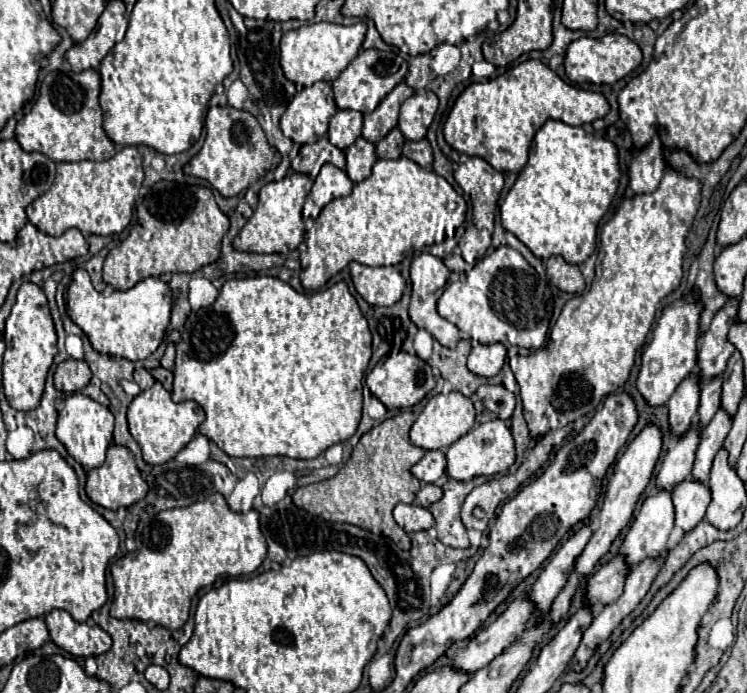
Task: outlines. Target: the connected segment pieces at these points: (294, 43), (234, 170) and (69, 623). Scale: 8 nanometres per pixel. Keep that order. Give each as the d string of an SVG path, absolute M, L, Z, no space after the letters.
M317 22L307 24L297 30L289 30L281 38L281 68L285 76L299 86L313 86L319 80L335 80L349 62L357 56L363 40L365 40L367 24L357 22L351 26L341 26L333 22Z
M215 106L209 108L205 120L205 144L197 156L185 166L185 174L193 174L197 178L207 180L213 188L221 192L221 196L237 196L245 188L249 188L263 172L273 168L275 150L267 144L265 132L261 130L257 118L251 112L237 110L231 106Z
M51 610L45 616L51 640L73 656L99 656L111 648L111 636L97 624L75 622L65 610Z

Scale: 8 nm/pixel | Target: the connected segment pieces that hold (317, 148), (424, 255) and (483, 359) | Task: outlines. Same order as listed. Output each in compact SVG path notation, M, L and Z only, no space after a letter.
M323 136L315 144L305 144L291 161L291 168L294 172L307 174L313 180L327 162L337 168L345 168L345 152L333 146L327 136Z
M421 252L413 258L411 262L411 284L413 284L413 292L411 292L411 304L409 304L409 314L411 320L417 324L417 328L427 330L435 340L439 340L445 348L455 348L459 342L459 328L451 322L447 322L445 318L439 316L437 312L437 300L445 290L445 284L449 280L449 270L443 264L441 258L429 254L429 252Z
M475 344L469 354L467 368L473 374L485 376L485 378L495 376L505 362L505 354L507 354L507 348L503 344Z

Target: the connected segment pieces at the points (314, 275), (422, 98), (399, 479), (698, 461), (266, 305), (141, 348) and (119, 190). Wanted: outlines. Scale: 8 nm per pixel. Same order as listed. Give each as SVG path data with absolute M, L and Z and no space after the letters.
M407 156L377 160L373 174L355 184L349 196L331 200L307 232L301 250L301 284L307 290L319 290L351 262L353 284L363 300L373 306L393 306L405 290L405 278L393 266L415 250L454 237L466 212L465 198L433 170L421 168Z
M417 90L411 98L407 98L401 106L397 128L403 132L407 140L419 140L427 134L435 112L439 106L439 98L431 90Z
M401 412L373 426L361 436L357 446L353 448L351 458L341 466L335 478L297 488L293 494L293 502L319 518L357 524L359 528L371 530L373 534L385 534L399 548L409 550L409 534L397 526L391 512L397 504L413 502L421 486L421 482L411 474L411 466L423 458L425 450L413 446L409 440L409 430L413 422L413 412Z
M719 408L719 412L709 422L709 426L701 430L701 440L695 450L695 464L691 470L691 480L697 480L701 484L707 482L711 462L717 450L723 446L723 440L729 428L731 428L731 418L727 418L727 414L723 414L723 408Z
M257 276L257 278L241 278L241 280L227 280L219 292L219 298L199 312L189 316L185 330L181 332L181 342L177 344L177 360L175 360L175 382L173 382L173 400L185 402L195 400L203 406L207 418L199 426L199 432L213 440L225 454L241 458L255 458L255 456L289 456L289 458L315 458L323 454L329 446L351 438L357 430L361 420L361 390L363 390L363 376L371 360L371 332L367 326L365 316L361 314L357 300L349 292L345 282L337 282L323 292L313 294L299 294L287 282L273 278L273 276Z
M77 268L67 290L67 312L71 320L87 334L95 350L133 362L151 356L163 342L171 318L171 304L171 288L155 276L141 280L131 290L113 290L113 294L105 296L93 288L89 274L83 268Z
M125 146L113 158L101 162L59 162L53 186L27 206L27 216L31 224L51 236L61 236L69 228L79 228L85 236L117 234L131 222L141 182L141 154L135 146Z

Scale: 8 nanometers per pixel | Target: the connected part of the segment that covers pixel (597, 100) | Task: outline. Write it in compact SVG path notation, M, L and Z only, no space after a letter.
M525 60L489 82L465 88L443 126L443 134L459 154L479 156L501 172L519 172L527 164L527 150L535 132L547 120L581 126L603 118L607 112L609 102L601 92L567 84L541 60Z

